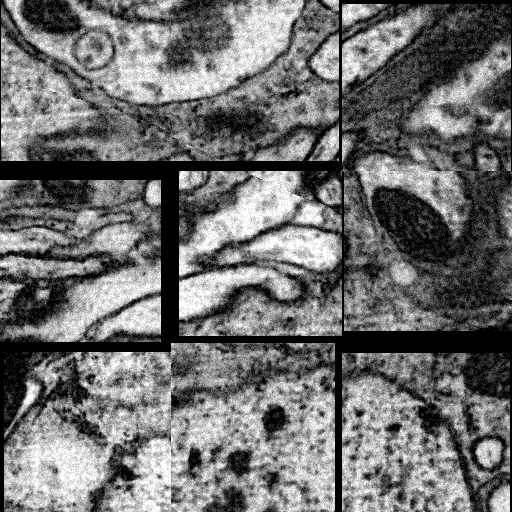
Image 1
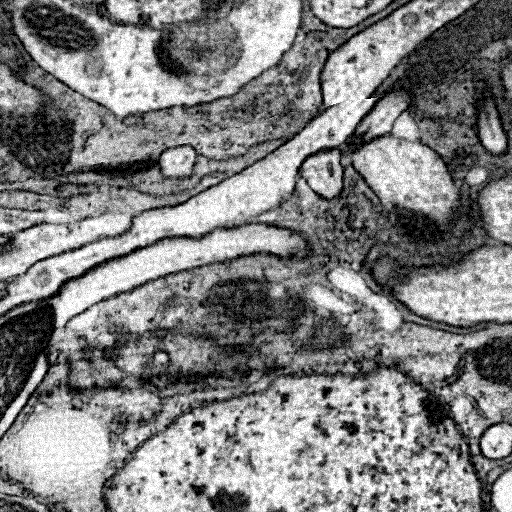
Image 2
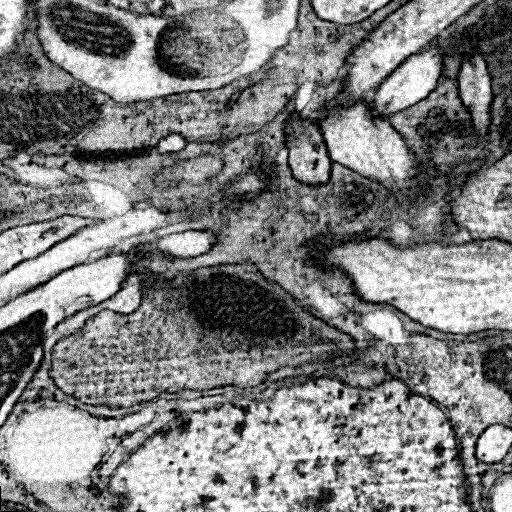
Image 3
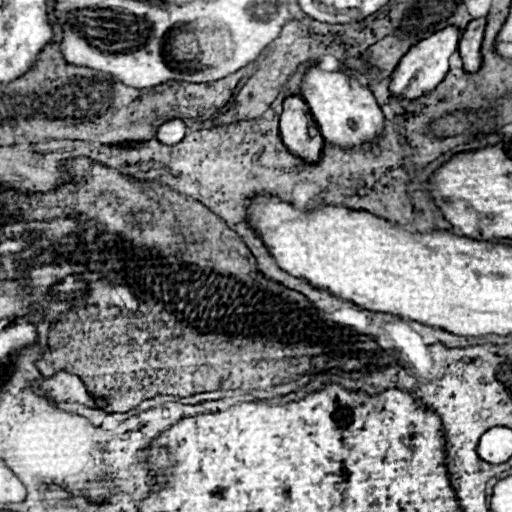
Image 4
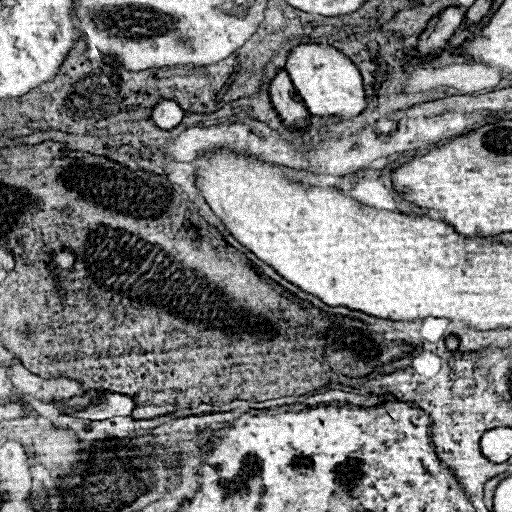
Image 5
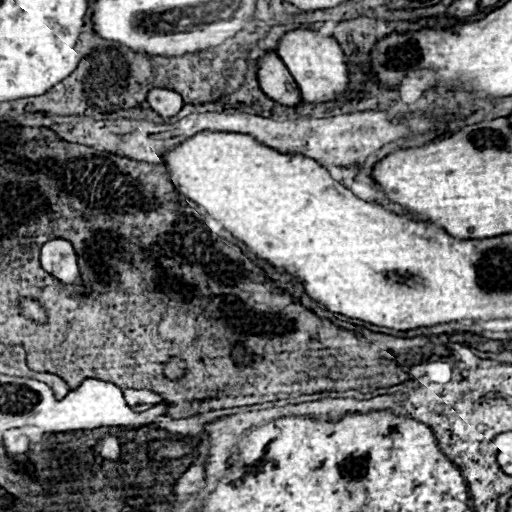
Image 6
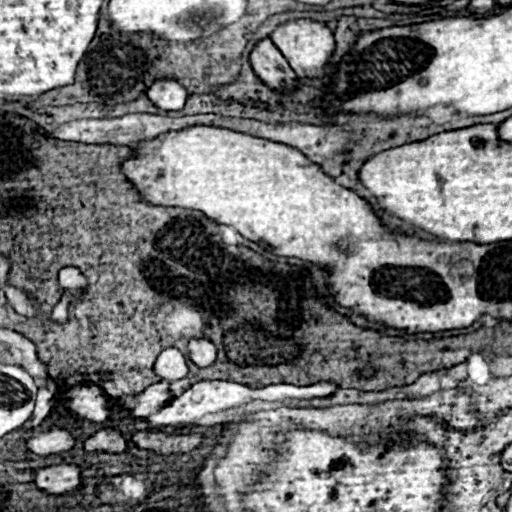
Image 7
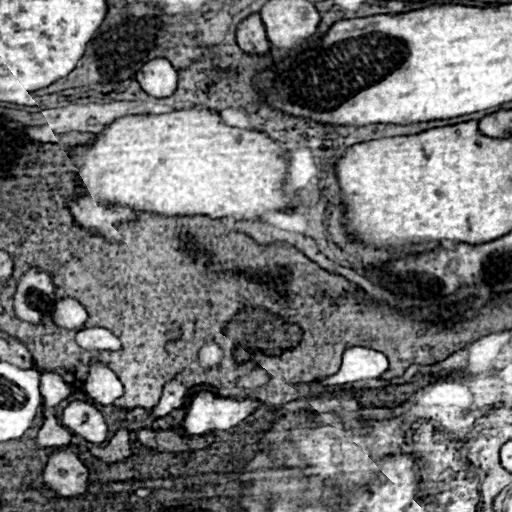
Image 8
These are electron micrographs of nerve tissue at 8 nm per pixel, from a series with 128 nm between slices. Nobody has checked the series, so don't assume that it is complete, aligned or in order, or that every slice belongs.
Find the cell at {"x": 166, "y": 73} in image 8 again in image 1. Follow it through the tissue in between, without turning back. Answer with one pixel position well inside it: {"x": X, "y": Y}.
{"x": 183, "y": 177}

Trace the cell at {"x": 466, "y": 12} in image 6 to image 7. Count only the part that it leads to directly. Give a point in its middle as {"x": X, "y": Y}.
{"x": 481, "y": 4}

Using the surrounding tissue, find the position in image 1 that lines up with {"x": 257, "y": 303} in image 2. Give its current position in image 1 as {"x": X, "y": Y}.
{"x": 264, "y": 302}

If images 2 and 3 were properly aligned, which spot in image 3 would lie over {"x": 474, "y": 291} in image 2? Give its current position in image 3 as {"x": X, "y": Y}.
{"x": 467, "y": 293}

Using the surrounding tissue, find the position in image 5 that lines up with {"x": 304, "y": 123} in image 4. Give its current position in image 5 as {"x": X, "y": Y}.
{"x": 300, "y": 117}

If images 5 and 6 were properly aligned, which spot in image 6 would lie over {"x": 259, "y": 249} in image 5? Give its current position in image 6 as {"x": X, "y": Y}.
{"x": 259, "y": 251}

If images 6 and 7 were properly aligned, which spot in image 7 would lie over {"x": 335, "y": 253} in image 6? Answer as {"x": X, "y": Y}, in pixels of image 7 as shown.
{"x": 339, "y": 257}

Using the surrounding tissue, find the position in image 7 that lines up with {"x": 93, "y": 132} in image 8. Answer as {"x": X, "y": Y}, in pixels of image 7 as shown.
{"x": 99, "y": 139}

